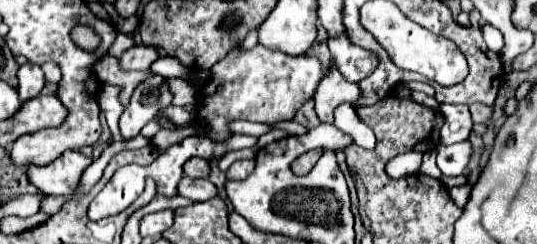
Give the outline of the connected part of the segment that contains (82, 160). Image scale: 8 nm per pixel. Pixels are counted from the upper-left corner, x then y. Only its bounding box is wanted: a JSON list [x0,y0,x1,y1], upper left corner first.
[27,150,93,196]

